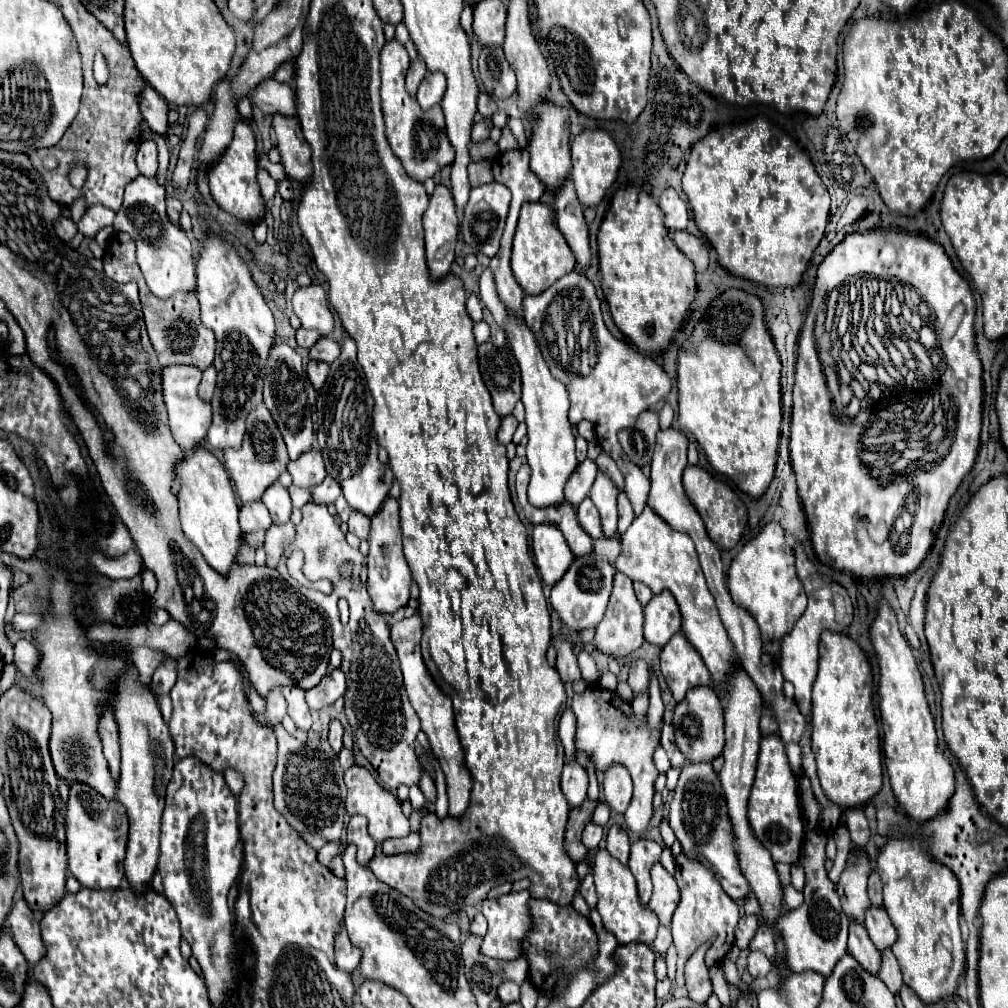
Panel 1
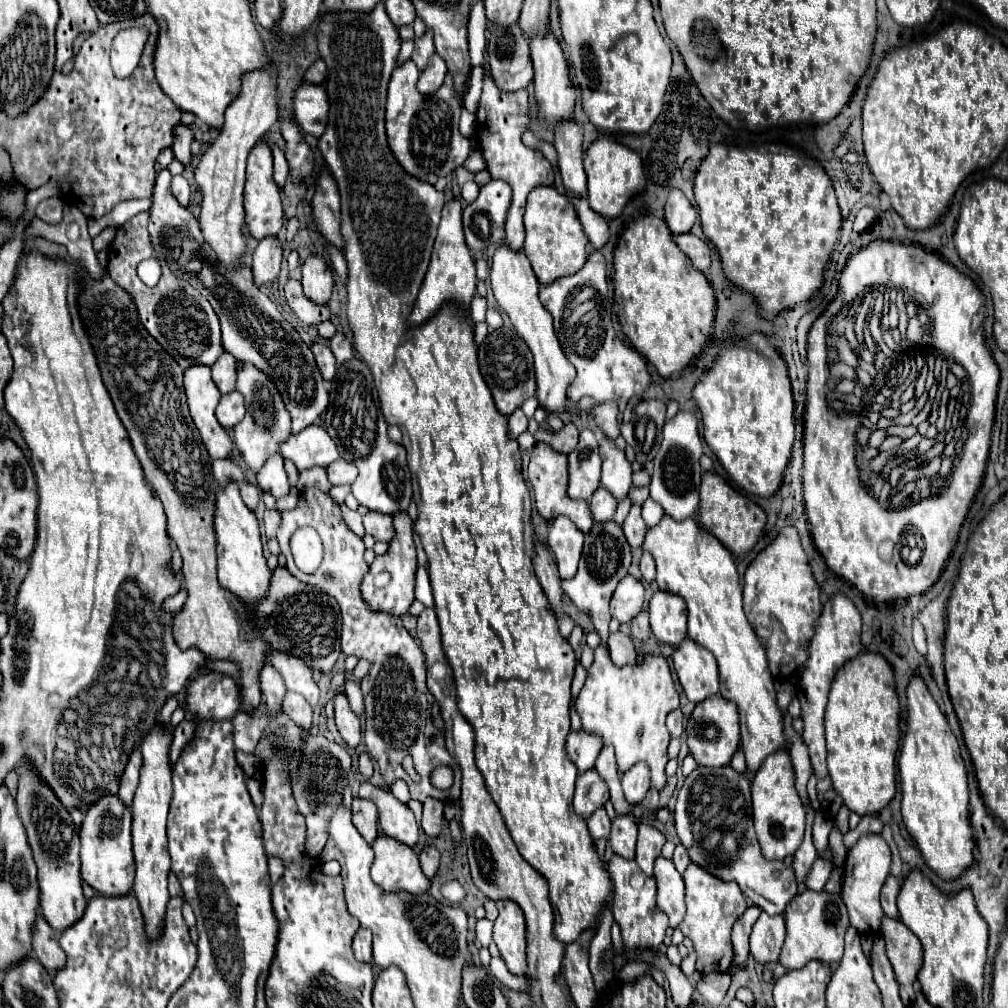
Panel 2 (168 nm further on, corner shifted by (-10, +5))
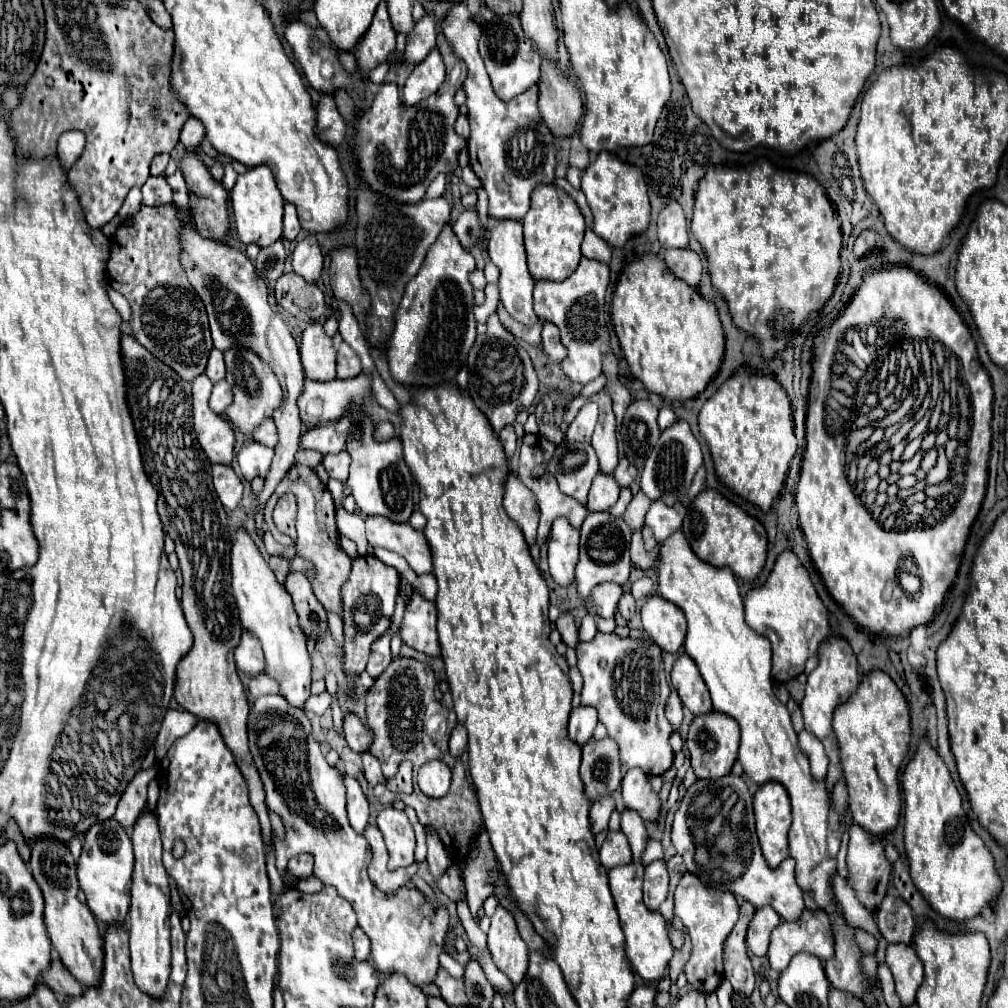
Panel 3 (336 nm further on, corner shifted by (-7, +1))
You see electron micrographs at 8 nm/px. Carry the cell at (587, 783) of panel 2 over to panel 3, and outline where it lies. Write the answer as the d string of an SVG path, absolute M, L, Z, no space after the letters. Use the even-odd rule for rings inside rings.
M607 737L603 741L589 741L583 745L581 759L581 781L585 797L595 803L603 797L611 797L621 785L619 751L615 743Z

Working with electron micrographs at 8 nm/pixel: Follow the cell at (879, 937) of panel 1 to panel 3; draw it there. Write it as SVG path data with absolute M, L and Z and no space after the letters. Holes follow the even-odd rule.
M887 945L887 965L895 979L895 989L903 1005L915 1003L915 993L923 981L923 963L911 945Z

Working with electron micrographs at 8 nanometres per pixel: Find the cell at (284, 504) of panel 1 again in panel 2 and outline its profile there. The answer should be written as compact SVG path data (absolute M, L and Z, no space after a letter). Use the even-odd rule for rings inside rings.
M274 455L270 461L266 461L266 465L262 465L262 469L256 473L256 481L264 493L272 493L276 499L288 495L288 477L282 455Z

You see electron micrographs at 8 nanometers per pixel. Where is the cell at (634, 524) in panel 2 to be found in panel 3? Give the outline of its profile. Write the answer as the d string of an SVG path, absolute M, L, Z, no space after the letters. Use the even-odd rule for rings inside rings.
M633 531L633 537L631 537L631 561L639 569L653 569L655 557L657 557L657 551L653 551L653 553L647 553L645 551L641 531Z

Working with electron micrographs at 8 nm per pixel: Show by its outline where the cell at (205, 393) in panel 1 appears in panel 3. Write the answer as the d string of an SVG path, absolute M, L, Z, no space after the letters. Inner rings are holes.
M217 349L211 351L209 363L207 363L207 371L205 371L205 373L207 373L207 377L209 377L213 383L225 379L227 370L225 361L223 361L223 353L219 353Z

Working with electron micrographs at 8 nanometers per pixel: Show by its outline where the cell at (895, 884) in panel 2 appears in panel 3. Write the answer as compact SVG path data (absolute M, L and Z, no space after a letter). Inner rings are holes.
M885 895L877 909L877 923L887 943L911 943L915 919L911 907L897 895Z

